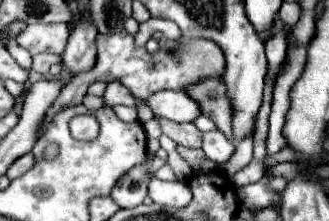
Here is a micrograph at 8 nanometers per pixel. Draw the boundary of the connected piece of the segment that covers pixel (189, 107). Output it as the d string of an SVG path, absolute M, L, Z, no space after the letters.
M160 90L148 98L148 104L156 116L172 122L194 122L202 114L200 104L184 90Z

